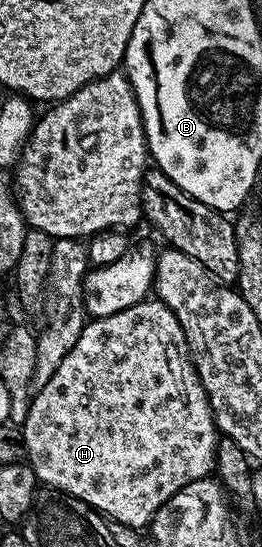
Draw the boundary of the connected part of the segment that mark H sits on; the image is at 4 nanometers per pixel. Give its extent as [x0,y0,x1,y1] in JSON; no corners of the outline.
[22,299,218,531]

